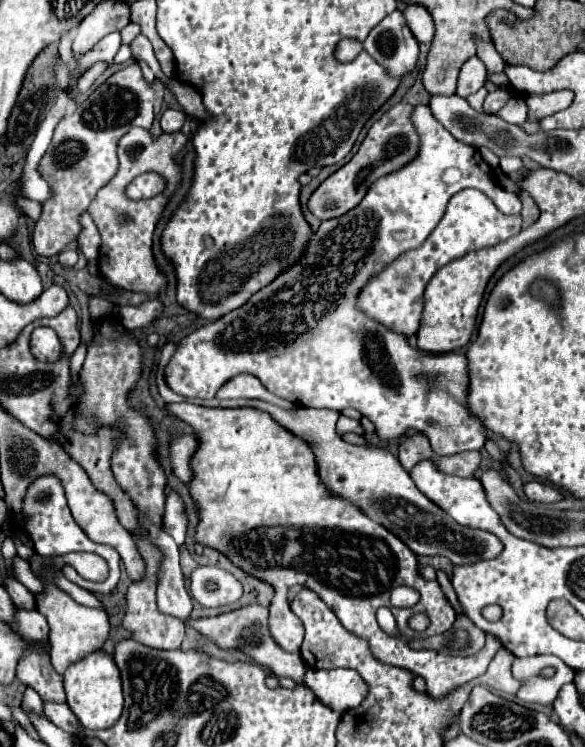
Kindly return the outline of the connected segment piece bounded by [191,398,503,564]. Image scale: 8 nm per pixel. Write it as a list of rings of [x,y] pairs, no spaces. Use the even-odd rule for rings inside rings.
[[[191,400],[193,404],[199,406],[217,406],[217,408],[239,408],[239,406],[251,406],[251,408],[261,408],[269,412],[273,418],[277,418],[279,424],[285,424],[291,432],[297,432],[297,436],[305,438],[311,442],[313,452],[317,456],[319,472],[325,478],[325,484],[329,486],[331,492],[347,498],[349,502],[357,504],[369,518],[375,522],[383,524],[387,530],[391,530],[395,536],[399,536],[415,554],[419,556],[445,556],[453,564],[471,564],[477,560],[488,560],[498,556],[503,550],[500,540],[493,534],[479,529],[461,527],[453,520],[449,524],[447,514],[431,502],[411,480],[411,476],[405,472],[401,462],[391,454],[387,446],[373,446],[373,444],[363,444],[355,446],[345,442],[337,430],[337,414],[329,410],[317,410],[317,408],[305,408],[297,406],[297,410],[287,410],[281,406],[275,406],[265,400]],[[462,531],[462,534],[472,539],[484,539],[484,548],[481,556],[476,556],[471,552],[461,552],[465,544],[461,544],[461,536],[455,536],[453,532]]]

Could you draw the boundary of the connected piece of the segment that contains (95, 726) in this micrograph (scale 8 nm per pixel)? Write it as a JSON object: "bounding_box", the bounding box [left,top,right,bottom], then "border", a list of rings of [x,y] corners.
{"bounding_box":[65,648,123,730],"border":[[[103,648],[87,654],[79,662],[71,664],[65,674],[65,692],[67,692],[67,704],[77,716],[77,720],[89,728],[89,730],[101,730],[111,728],[123,710],[123,688],[121,688],[121,672],[117,664],[113,662],[113,656],[107,654]]]}

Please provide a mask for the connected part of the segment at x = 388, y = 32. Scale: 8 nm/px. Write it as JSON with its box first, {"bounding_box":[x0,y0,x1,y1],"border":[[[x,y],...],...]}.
{"bounding_box":[363,10,419,76],"border":[[[399,10],[385,16],[367,36],[363,48],[393,76],[405,76],[415,68],[419,56],[419,44],[409,30]]]}

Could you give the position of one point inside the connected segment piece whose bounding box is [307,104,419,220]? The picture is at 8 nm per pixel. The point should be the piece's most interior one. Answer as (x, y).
(392, 142)

